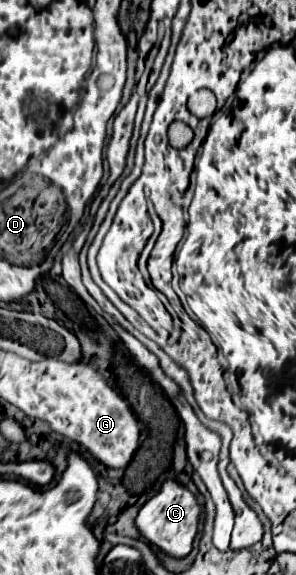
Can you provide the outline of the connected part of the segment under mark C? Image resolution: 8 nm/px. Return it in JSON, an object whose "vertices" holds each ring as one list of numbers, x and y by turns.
{"vertices":[[166,480,160,492,140,508,136,516,136,526,148,542,156,544,174,558,184,558,186,554,190,554,192,542,198,534,198,518,200,518,200,506,194,494,188,488,180,486,178,482]]}

